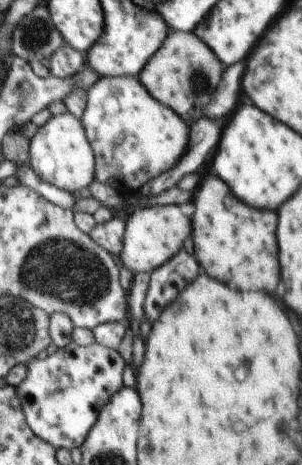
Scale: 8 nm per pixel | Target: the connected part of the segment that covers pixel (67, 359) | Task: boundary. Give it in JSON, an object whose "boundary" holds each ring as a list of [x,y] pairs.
{"boundary":[[[72,341],[45,359],[31,359],[25,379],[17,385],[17,397],[33,433],[56,449],[81,447],[93,429],[101,409],[123,389],[125,361],[117,350],[99,345],[81,346]]]}

